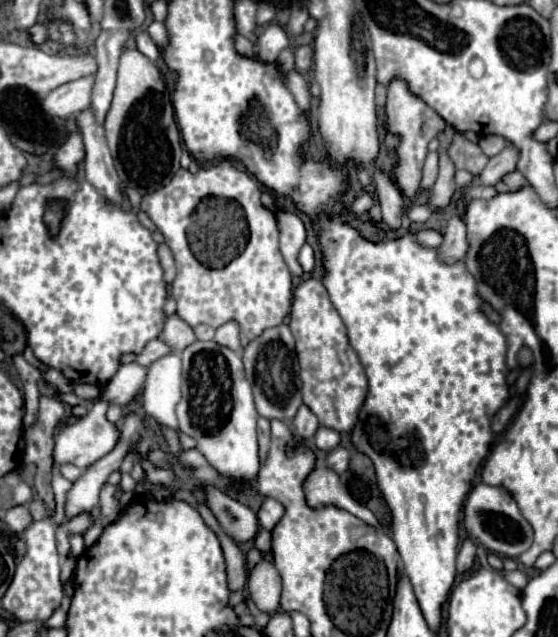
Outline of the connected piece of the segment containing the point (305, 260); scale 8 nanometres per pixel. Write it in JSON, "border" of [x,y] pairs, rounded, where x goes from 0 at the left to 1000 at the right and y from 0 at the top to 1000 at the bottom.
{"border":[[[545,383],[541,392],[538,392],[538,402],[534,402],[545,427],[559,427],[563,414],[566,414],[566,405],[563,405],[563,389],[556,383]]]}

